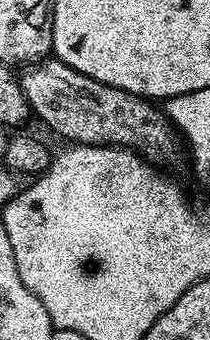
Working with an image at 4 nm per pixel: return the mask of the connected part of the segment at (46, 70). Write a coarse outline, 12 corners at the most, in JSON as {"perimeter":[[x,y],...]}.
{"perimeter":[[49,57],[19,76],[69,144],[172,163],[182,136],[155,102]]}

